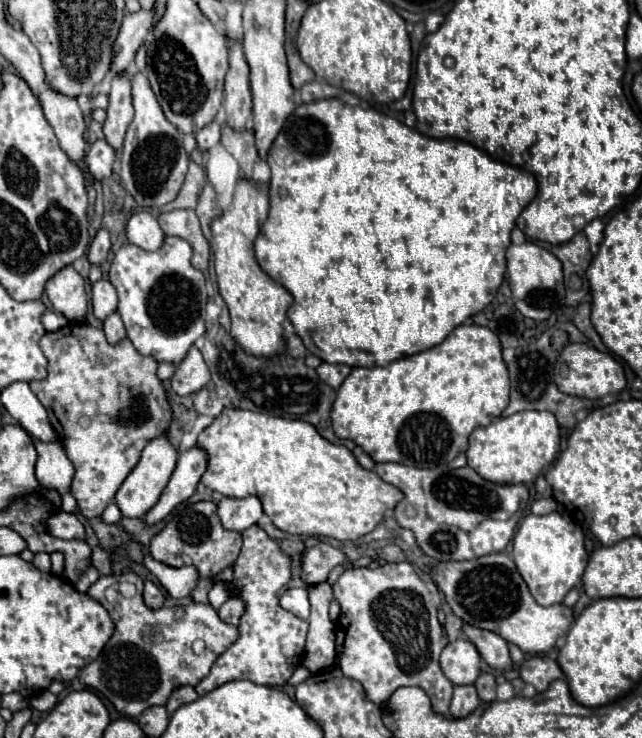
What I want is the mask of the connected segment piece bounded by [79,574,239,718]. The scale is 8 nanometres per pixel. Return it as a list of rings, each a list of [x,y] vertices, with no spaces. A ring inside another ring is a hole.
[[[131,574],[125,578],[125,582],[131,582],[135,592],[131,598],[125,598],[119,592],[119,584],[123,580],[117,576],[103,576],[99,578],[91,590],[87,590],[87,594],[91,594],[97,602],[101,602],[107,612],[111,614],[113,622],[115,622],[115,632],[113,638],[107,642],[107,646],[103,648],[103,654],[99,654],[99,658],[91,664],[87,664],[81,672],[79,672],[79,680],[85,686],[91,686],[95,690],[99,690],[107,700],[113,702],[113,706],[129,718],[139,718],[143,714],[143,710],[151,708],[151,706],[163,706],[169,698],[169,694],[185,684],[195,686],[203,676],[209,674],[209,668],[213,666],[213,662],[239,638],[239,630],[233,624],[223,622],[217,612],[209,606],[209,604],[189,604],[189,606],[175,606],[175,608],[149,608],[145,606],[143,600],[143,582],[139,576]],[[195,640],[203,640],[205,642],[205,652],[203,654],[195,654],[193,652],[193,642]]]

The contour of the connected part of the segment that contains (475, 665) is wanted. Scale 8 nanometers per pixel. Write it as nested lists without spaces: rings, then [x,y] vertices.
[[[467,638],[449,642],[441,652],[441,670],[453,684],[473,684],[479,676],[481,656]]]

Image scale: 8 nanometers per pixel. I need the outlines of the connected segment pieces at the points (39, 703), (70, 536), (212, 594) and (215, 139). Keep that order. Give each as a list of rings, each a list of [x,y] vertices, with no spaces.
[[[45,690],[45,692],[41,692],[41,694],[37,694],[37,696],[31,698],[31,706],[37,708],[37,710],[41,710],[41,712],[51,710],[55,706],[55,702],[57,702],[57,696],[51,694],[49,690]]]
[[[59,510],[47,518],[47,532],[63,540],[83,540],[85,538],[83,524],[75,518],[75,514],[65,512],[65,510]]]
[[[213,582],[211,590],[209,590],[209,604],[211,604],[215,610],[219,610],[221,604],[223,604],[227,598],[229,598],[229,588],[227,588],[227,584],[225,584],[225,582]]]
[[[211,122],[211,126],[205,126],[203,130],[199,130],[195,134],[195,140],[197,140],[197,148],[201,152],[209,152],[213,146],[219,144],[221,140],[221,132],[219,132],[219,124],[217,122]]]

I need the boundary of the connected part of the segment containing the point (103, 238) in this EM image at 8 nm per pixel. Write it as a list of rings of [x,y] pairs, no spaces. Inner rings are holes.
[[[99,230],[97,236],[93,238],[91,246],[89,246],[89,262],[91,264],[103,264],[107,260],[107,254],[109,254],[109,248],[111,248],[111,242],[109,242],[109,232],[107,230]]]

